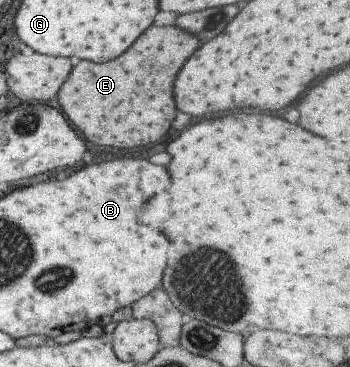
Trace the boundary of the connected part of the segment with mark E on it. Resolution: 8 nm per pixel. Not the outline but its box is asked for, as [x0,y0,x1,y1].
[56,25,200,149]

